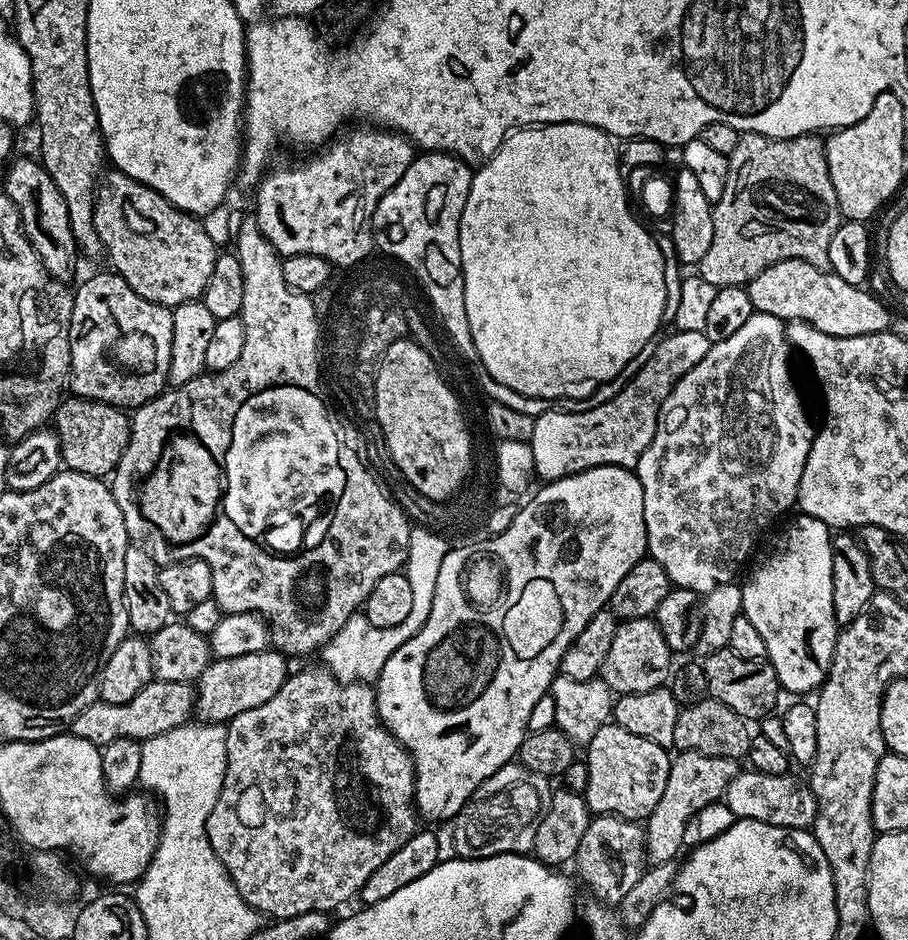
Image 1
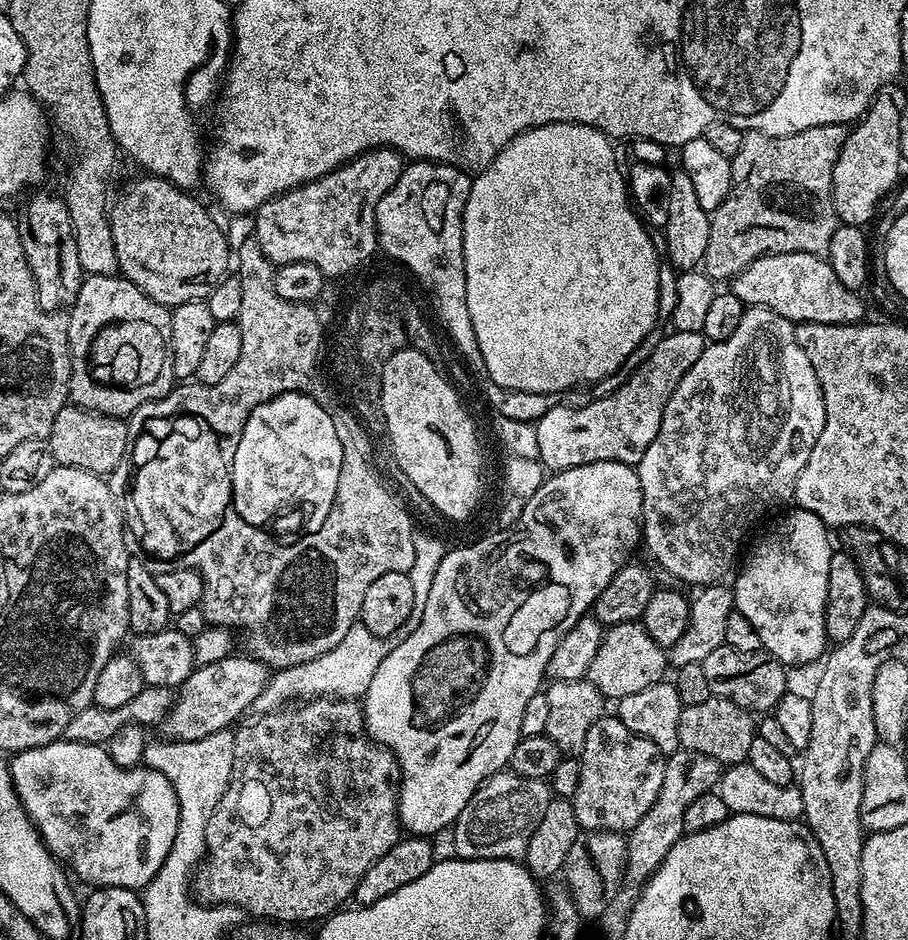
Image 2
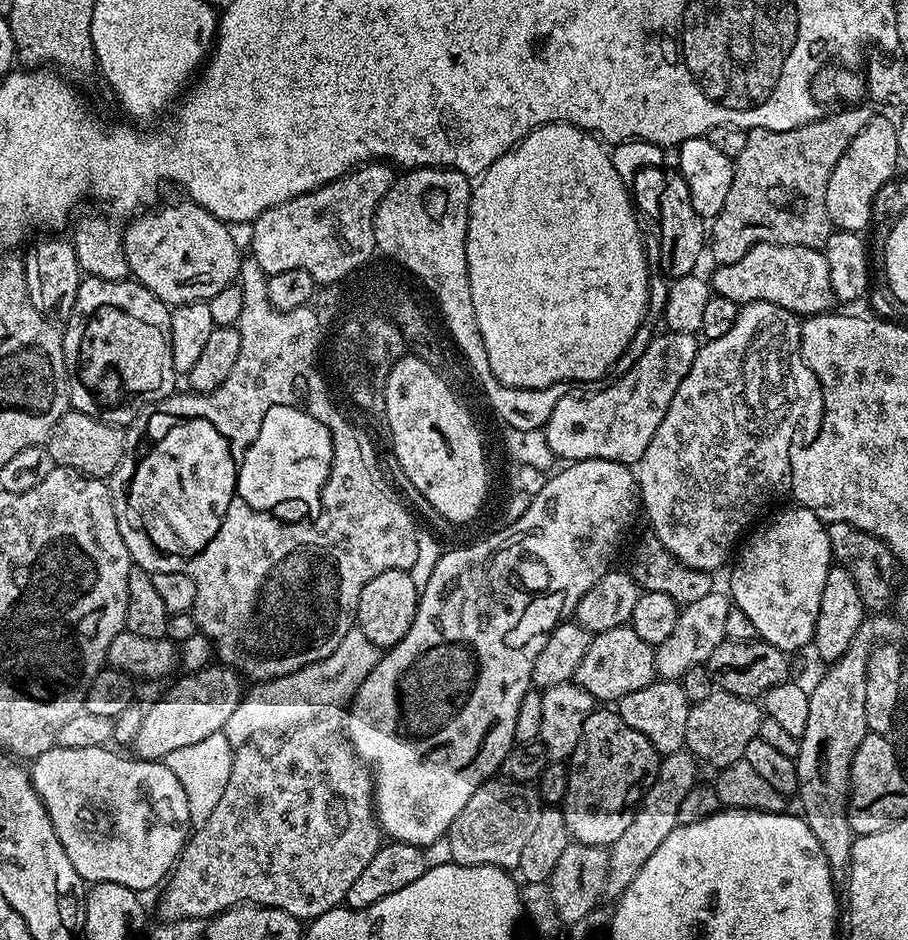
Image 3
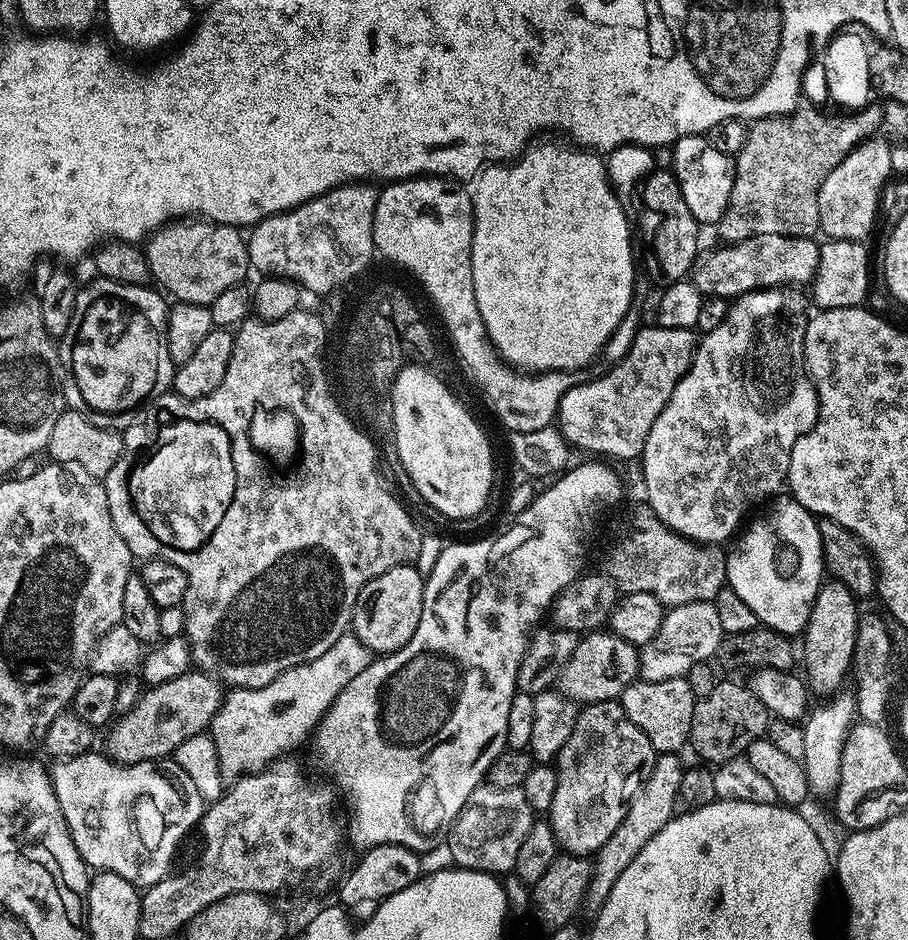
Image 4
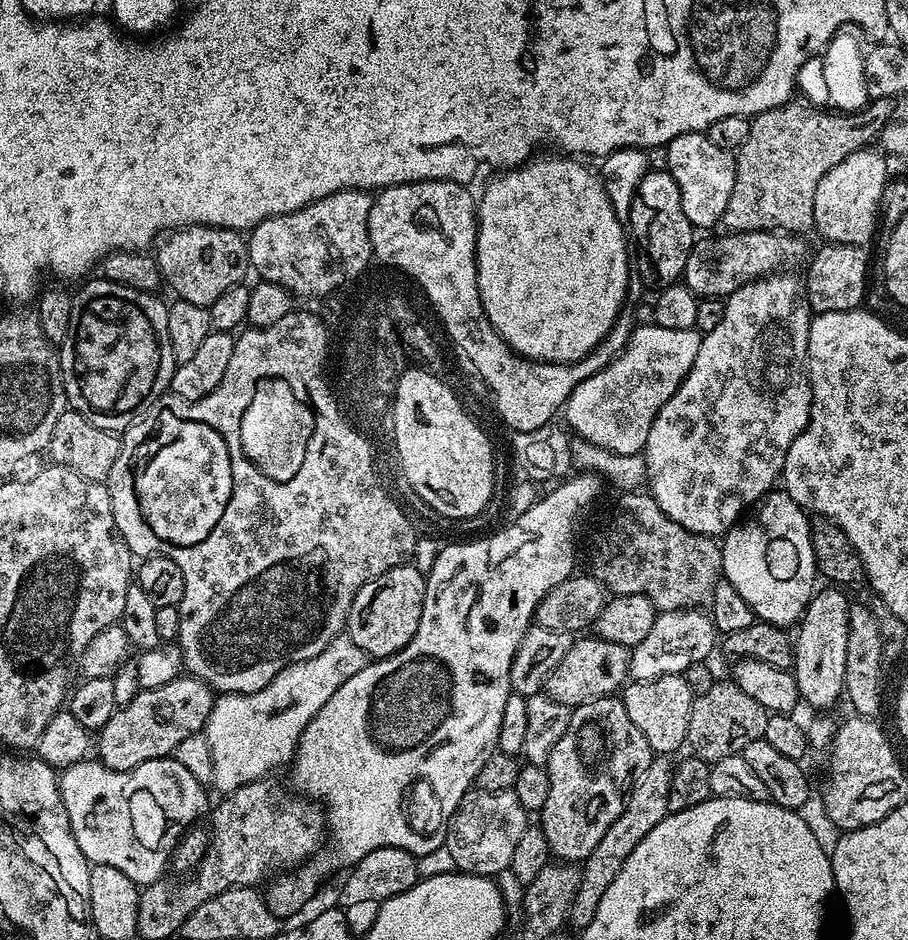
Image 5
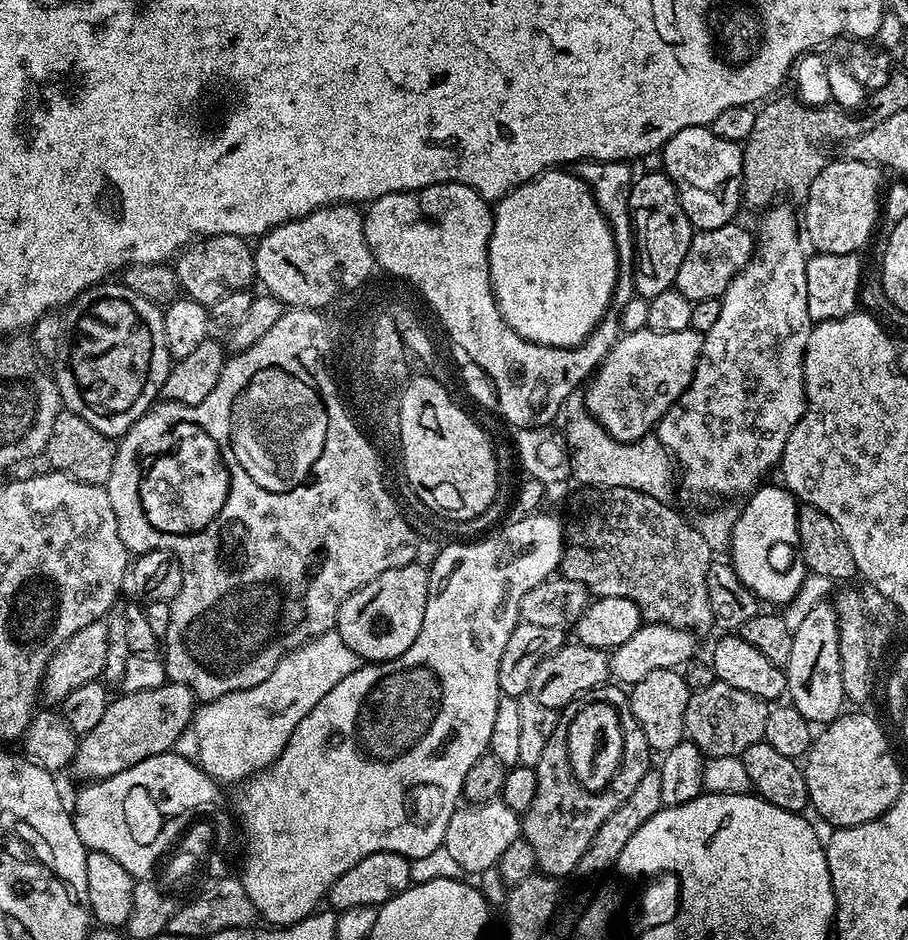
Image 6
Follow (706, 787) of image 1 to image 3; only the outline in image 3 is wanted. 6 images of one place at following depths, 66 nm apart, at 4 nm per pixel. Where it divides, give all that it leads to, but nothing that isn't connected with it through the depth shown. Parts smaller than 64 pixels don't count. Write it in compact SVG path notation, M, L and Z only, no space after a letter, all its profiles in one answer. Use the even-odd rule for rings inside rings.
M681 750L663 757L660 769L653 784L648 785L644 799L634 814L634 822L608 848L608 881L604 887L604 895L608 898L619 898L626 886L634 883L634 874L646 866L646 858L662 846L666 834L670 834L679 825L678 808L682 798L686 798L692 787L698 783L696 777L698 761L691 752Z

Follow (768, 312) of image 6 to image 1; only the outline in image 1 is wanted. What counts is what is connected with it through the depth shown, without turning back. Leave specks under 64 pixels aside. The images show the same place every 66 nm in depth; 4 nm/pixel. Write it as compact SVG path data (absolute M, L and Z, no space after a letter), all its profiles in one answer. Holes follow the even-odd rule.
M753 311L752 317L733 336L726 338L726 342L711 345L706 358L702 358L702 362L698 362L698 366L694 366L694 370L686 373L666 398L660 411L658 426L654 430L654 438L650 442L650 446L646 446L642 458L638 458L634 471L642 482L644 491L644 513L646 514L646 534L648 535L647 555L651 559L657 560L662 566L662 570L666 570L669 581L675 587L689 588L695 592L707 594L718 586L733 583L737 579L736 571L747 562L748 555L752 552L752 544L759 542L760 535L779 516L787 517L797 507L802 470L806 458L810 454L814 424L812 428L811 422L808 421L808 412L804 409L799 394L796 393L796 380L792 377L792 356L794 357L794 352L788 343L785 321L774 318L765 312Z

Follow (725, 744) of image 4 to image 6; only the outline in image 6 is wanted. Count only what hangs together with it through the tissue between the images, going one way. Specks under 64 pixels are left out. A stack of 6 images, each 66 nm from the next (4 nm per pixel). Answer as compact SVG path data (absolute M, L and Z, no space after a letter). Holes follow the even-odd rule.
M717 682L689 695L684 731L687 739L695 743L705 757L743 757L750 746L763 741L768 710L769 705L754 694L746 694L746 690L734 690L734 686Z

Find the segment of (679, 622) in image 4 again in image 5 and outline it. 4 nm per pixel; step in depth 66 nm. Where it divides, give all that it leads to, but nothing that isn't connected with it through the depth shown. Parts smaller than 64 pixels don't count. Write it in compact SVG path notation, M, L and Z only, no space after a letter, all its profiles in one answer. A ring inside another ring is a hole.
M686 608L679 612L660 612L657 615L654 626L650 628L650 634L642 638L636 647L631 649L632 661L628 667L632 680L653 680L663 676L679 676L694 662L704 662L709 659L712 647L718 644L718 633L711 615L700 608Z

